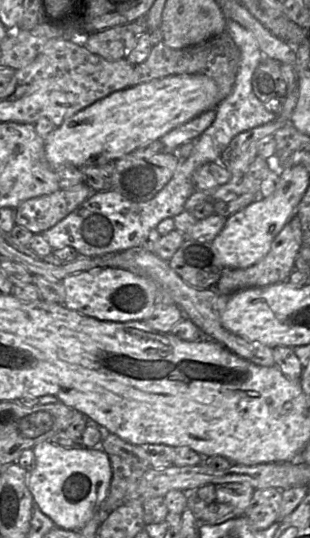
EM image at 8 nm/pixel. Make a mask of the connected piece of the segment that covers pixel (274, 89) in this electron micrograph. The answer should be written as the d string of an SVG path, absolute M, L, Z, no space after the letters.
M266 56L258 64L252 76L252 88L256 97L266 102L271 98L284 98L287 85L280 71L281 63Z

